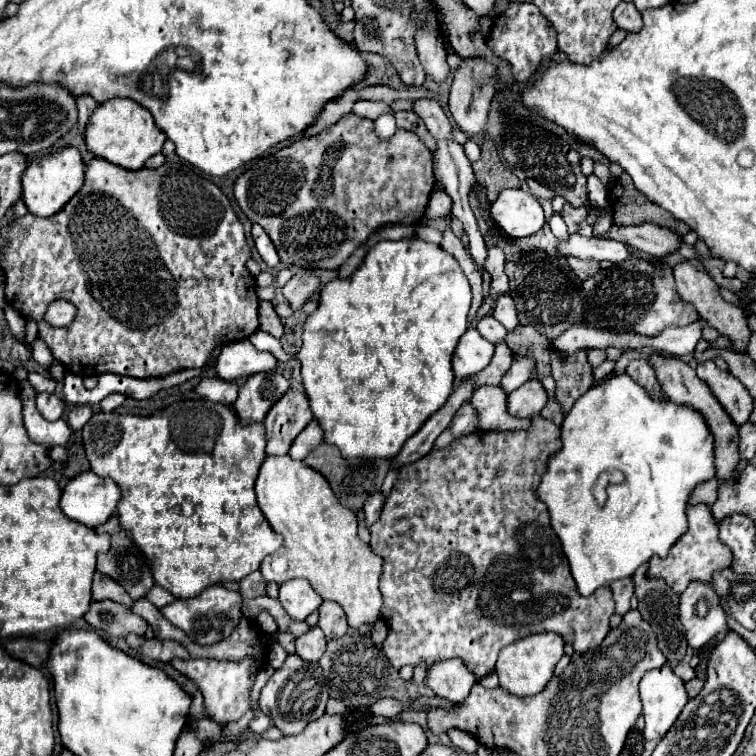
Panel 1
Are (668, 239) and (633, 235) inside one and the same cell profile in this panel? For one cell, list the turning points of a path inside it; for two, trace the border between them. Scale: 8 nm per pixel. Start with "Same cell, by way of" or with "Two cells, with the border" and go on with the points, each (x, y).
Same cell, by way of (641, 231)

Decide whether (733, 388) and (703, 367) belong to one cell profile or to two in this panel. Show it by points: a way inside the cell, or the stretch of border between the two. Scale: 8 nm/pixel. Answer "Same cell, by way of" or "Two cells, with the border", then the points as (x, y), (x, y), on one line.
Same cell, by way of (714, 378)

